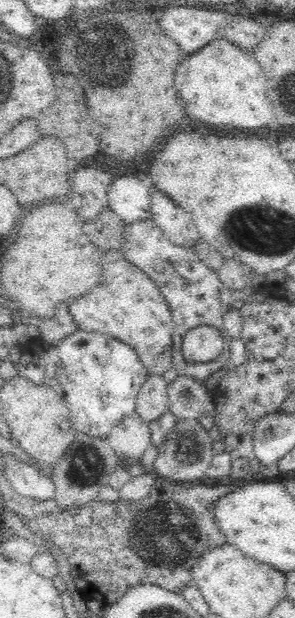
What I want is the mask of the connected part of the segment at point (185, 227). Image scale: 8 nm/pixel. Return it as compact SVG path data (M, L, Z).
M152 187L150 191L152 191L152 220L155 224L162 228L164 234L166 234L174 244L194 247L194 243L200 240L200 235L197 227L190 218L190 214L186 213L186 211L176 211L176 209L180 209L180 207L176 207L176 205L174 205L162 191L158 191L156 187Z

